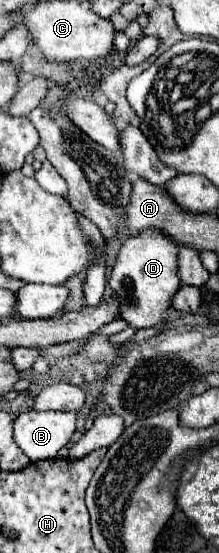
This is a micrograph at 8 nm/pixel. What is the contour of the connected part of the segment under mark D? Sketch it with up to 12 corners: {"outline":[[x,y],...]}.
{"outline":[[129,237],[109,275],[133,329],[167,319],[179,245]]}

